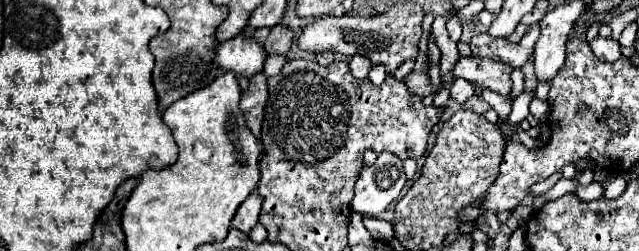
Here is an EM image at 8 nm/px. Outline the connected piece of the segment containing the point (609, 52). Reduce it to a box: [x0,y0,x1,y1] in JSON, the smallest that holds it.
[590,38,622,62]

